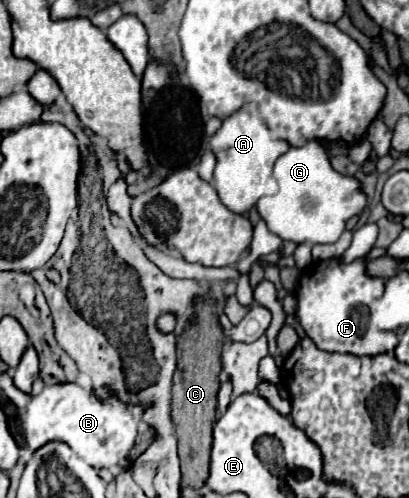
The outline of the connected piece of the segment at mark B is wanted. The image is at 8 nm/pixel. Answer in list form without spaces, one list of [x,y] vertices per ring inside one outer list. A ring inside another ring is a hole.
[[[66,383],[44,387],[42,393],[34,395],[25,410],[20,413],[23,415],[21,425],[24,437],[32,451],[48,439],[60,435],[60,441],[68,443],[76,457],[100,469],[114,467],[120,463],[120,459],[126,457],[138,437],[138,423],[144,409],[144,403],[140,403],[138,407],[126,407],[116,397],[108,401],[90,401],[90,393],[86,393],[76,383]]]

